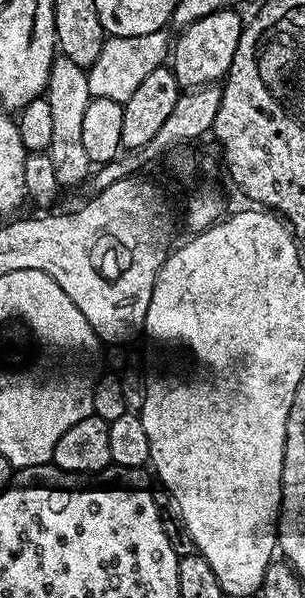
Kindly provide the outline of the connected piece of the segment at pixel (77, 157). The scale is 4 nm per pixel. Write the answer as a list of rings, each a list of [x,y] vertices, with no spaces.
[[[59,54],[52,61],[46,82],[44,97],[52,108],[52,141],[47,145],[45,153],[52,161],[56,181],[62,189],[74,187],[77,183],[85,184],[92,174],[92,164],[80,134],[84,112],[88,110],[92,98],[86,72],[87,68],[76,65],[76,61],[68,61],[68,57]]]

